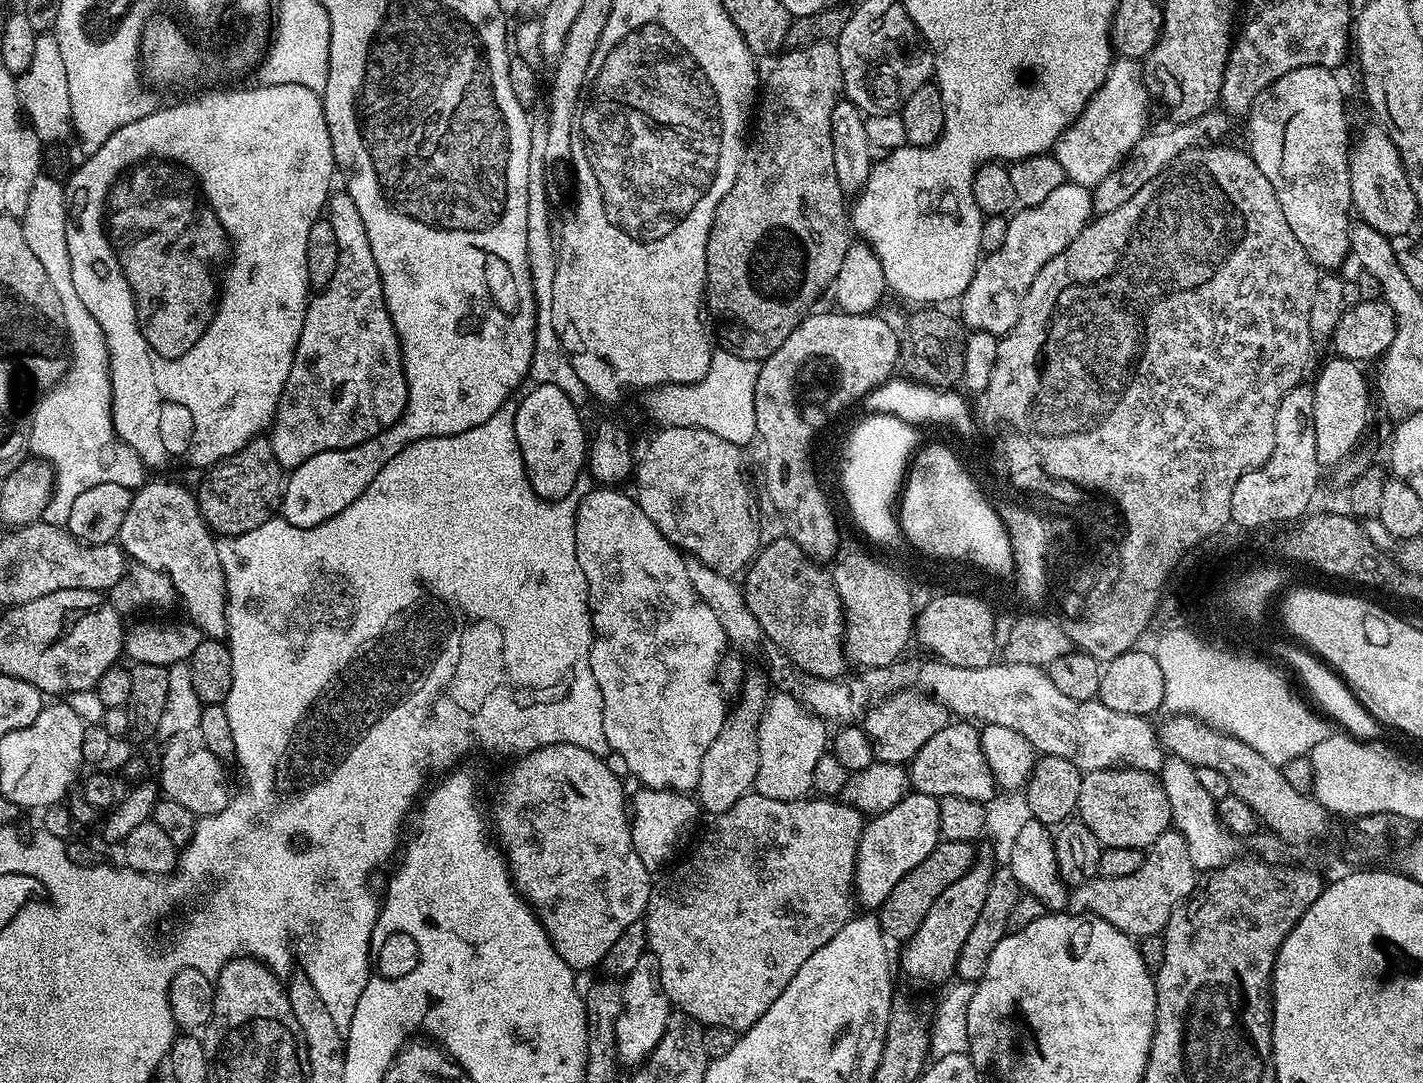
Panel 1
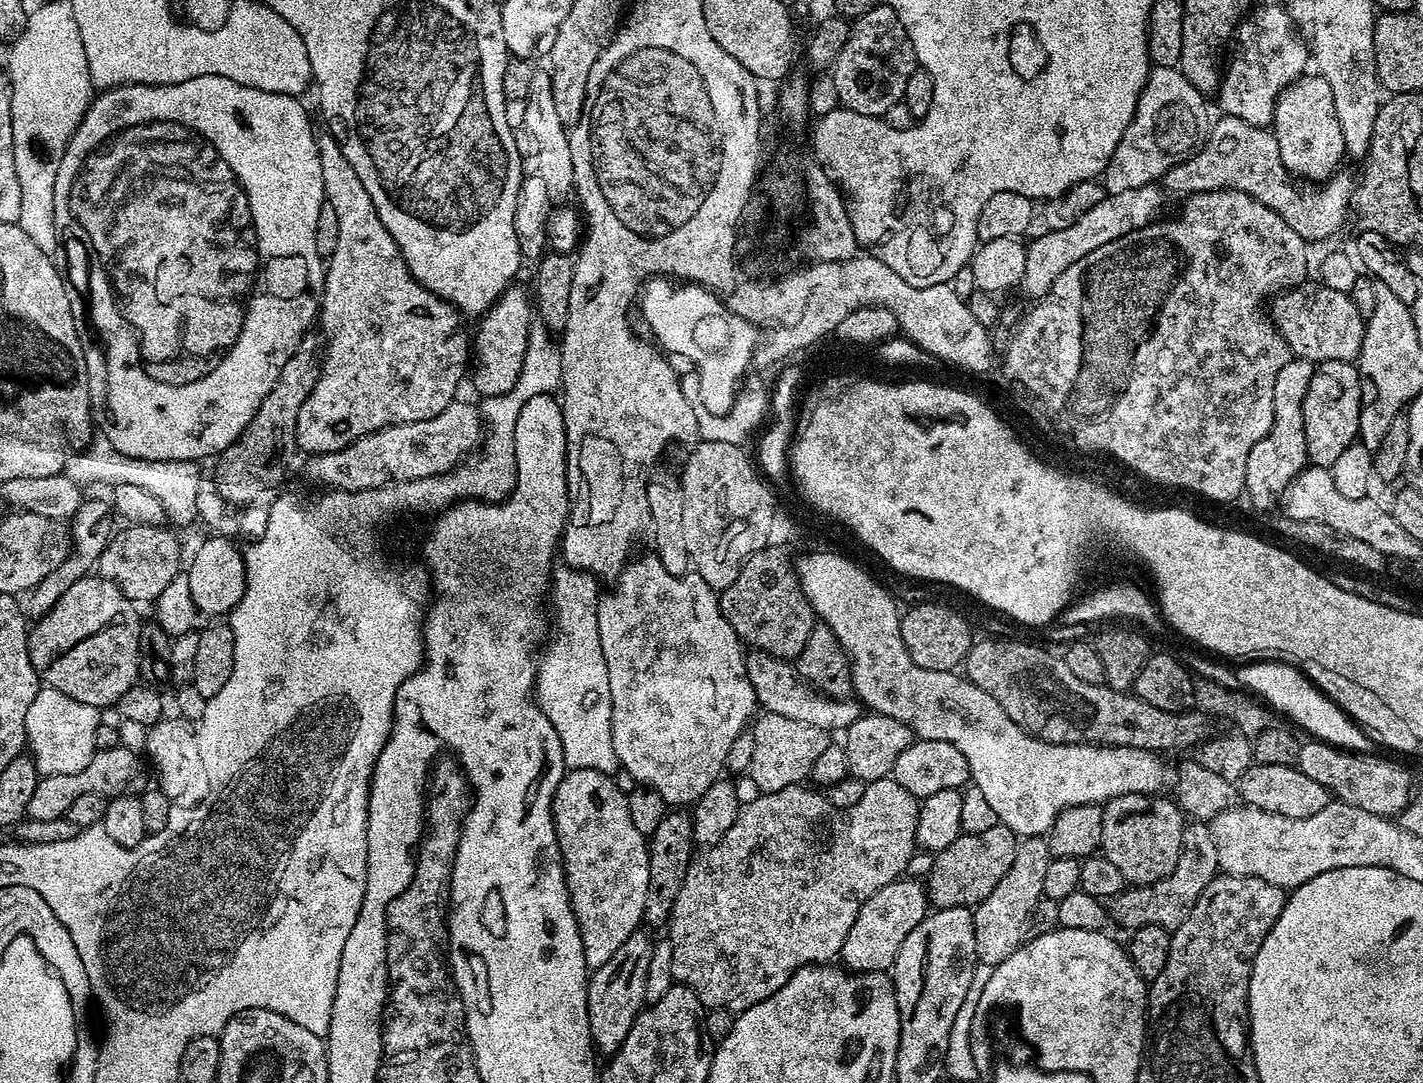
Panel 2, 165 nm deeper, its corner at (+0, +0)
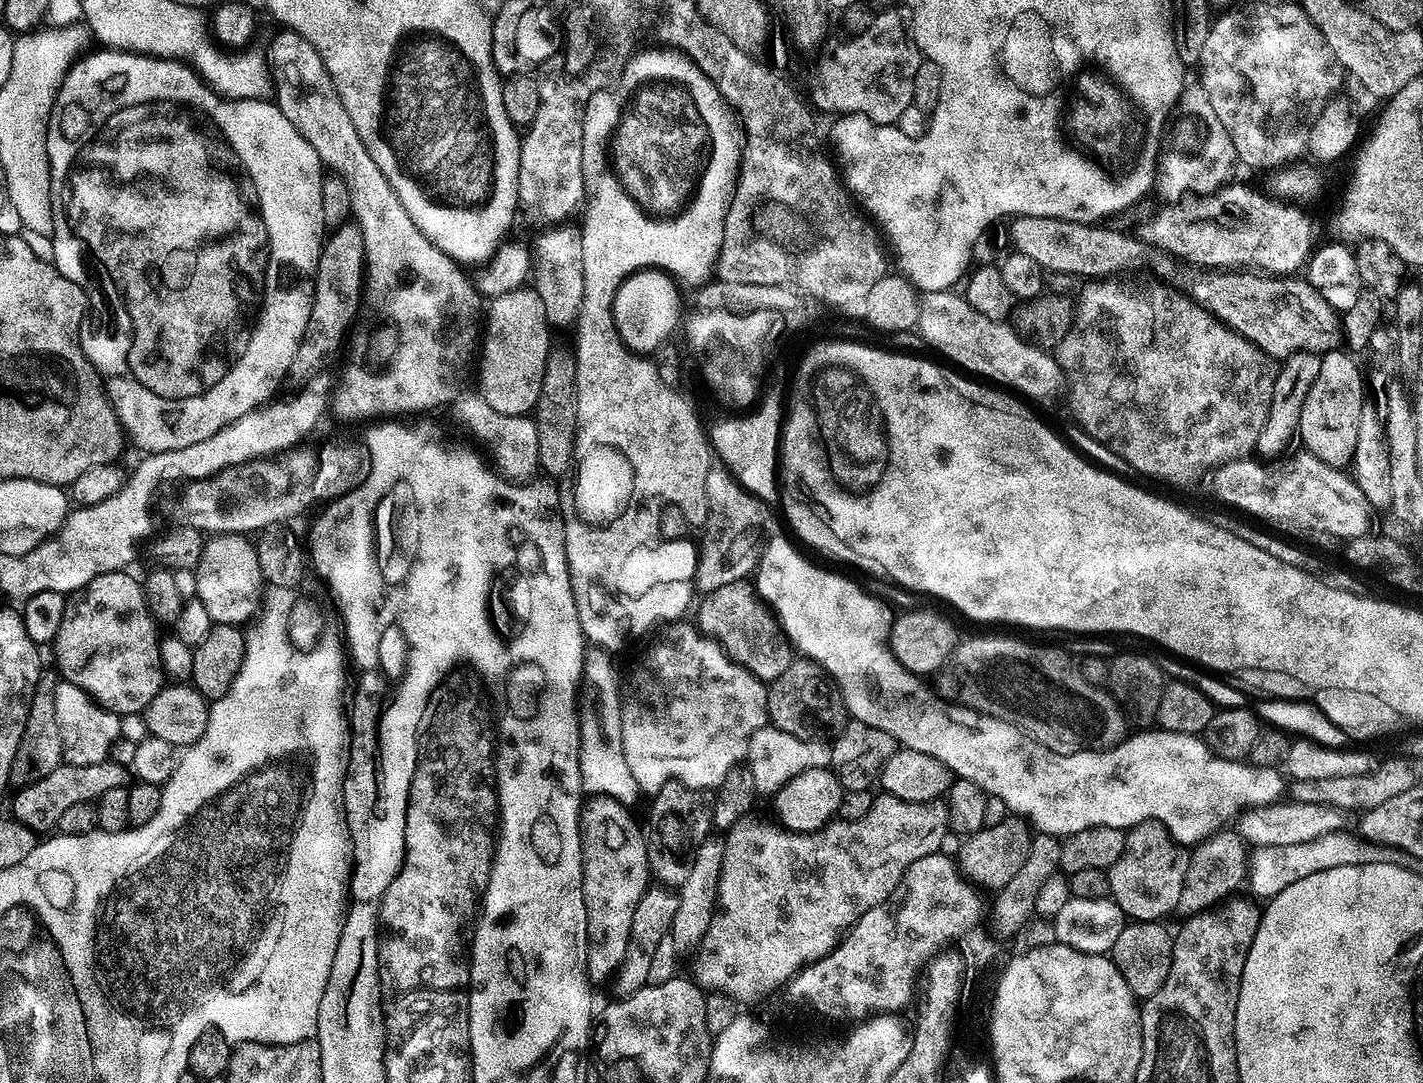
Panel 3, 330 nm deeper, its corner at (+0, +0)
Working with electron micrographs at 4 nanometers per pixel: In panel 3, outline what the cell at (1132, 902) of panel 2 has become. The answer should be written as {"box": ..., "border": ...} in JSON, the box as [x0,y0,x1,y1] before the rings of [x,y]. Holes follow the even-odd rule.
{"box":[1179,830,1250,914],"border":[[[1221,830],[1191,849],[1182,890],[1179,911],[1195,914],[1211,909],[1215,900],[1228,896],[1241,883],[1247,881],[1250,871],[1250,845],[1241,838],[1239,831]]]}

